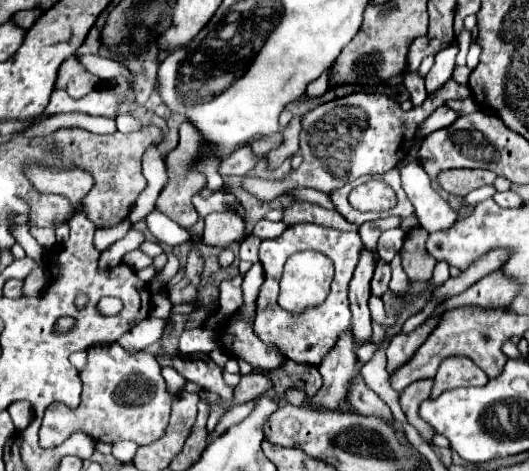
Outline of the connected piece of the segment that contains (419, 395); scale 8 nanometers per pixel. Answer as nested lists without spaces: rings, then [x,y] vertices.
[[[422,379],[422,381],[416,381],[412,385],[408,385],[402,393],[400,393],[400,407],[402,411],[406,413],[408,417],[408,423],[412,423],[424,441],[430,443],[430,437],[434,435],[432,427],[428,423],[424,423],[418,415],[418,405],[430,397],[430,391],[432,391],[432,379]]]

